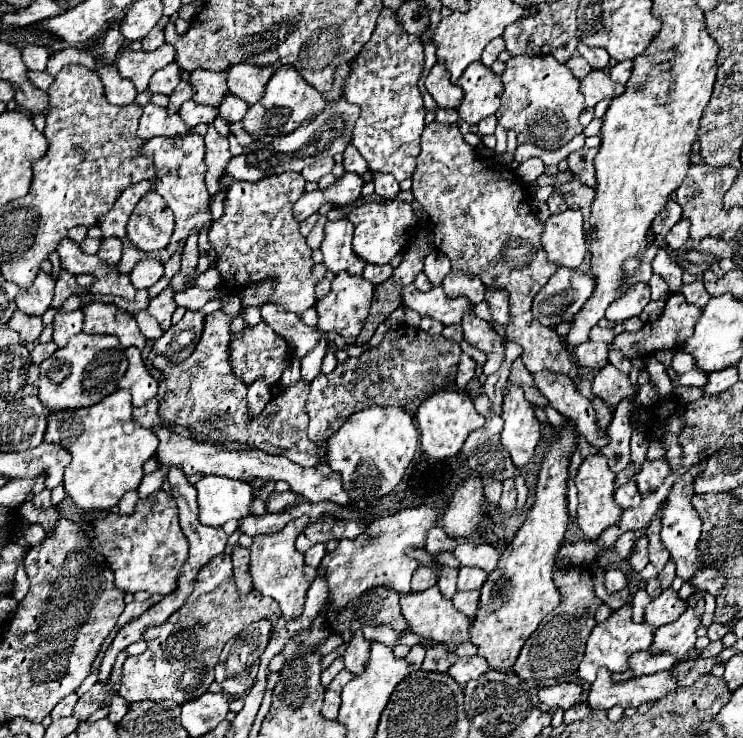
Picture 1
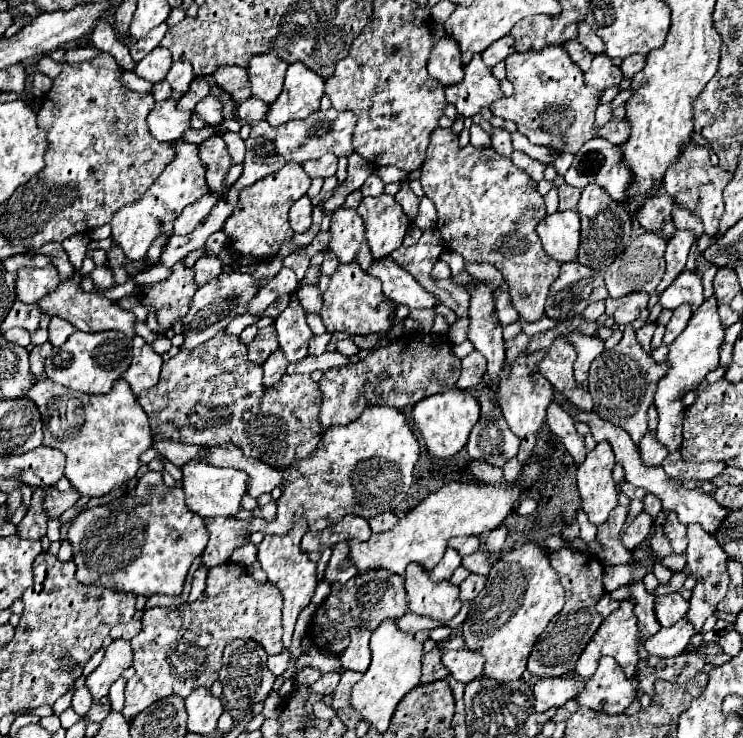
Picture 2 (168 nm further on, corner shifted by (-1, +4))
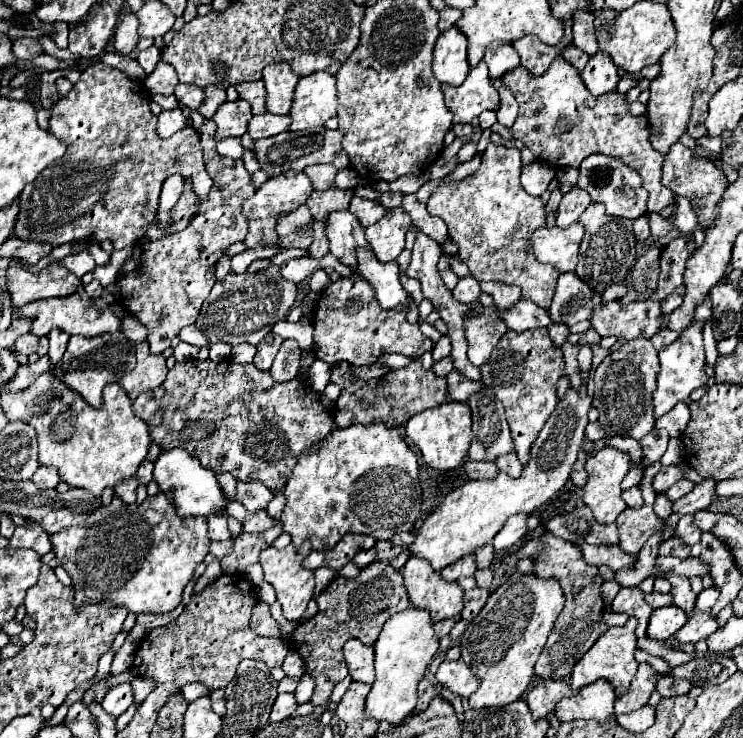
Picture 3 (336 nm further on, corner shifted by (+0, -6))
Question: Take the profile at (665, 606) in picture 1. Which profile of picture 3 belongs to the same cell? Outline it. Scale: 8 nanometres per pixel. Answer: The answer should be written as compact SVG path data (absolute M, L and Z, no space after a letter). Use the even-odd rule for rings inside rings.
M674 604L658 608L650 616L648 636L656 640L664 640L668 638L668 634L674 634L676 630L680 630L680 626L684 626L686 620L688 620L688 614Z

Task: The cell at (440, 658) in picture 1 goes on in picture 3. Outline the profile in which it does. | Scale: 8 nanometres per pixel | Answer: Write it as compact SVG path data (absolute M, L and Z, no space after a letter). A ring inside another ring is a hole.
M422 678L420 684L418 684L418 704L416 704L416 712L422 712L436 694L438 694L436 686L432 686L432 682L428 678Z

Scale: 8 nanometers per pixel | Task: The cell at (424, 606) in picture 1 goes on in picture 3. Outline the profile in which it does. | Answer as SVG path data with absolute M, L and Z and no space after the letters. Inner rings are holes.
M410 558L402 568L402 576L410 604L428 610L432 622L456 618L462 612L462 588L456 582L444 582L440 572L432 570L422 558Z

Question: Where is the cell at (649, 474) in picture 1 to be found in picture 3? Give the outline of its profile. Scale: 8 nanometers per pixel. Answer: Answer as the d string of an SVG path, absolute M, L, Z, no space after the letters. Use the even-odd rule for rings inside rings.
M652 430L648 436L644 436L640 440L640 446L642 446L644 460L648 460L652 464L660 462L660 458L666 452L666 446L668 446L668 432L666 430Z

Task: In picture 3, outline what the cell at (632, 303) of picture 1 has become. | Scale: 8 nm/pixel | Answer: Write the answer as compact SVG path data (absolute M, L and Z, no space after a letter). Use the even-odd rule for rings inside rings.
M620 300L608 302L604 308L594 310L592 326L600 336L616 336L620 340L650 338L660 328L660 304L656 300L636 300L622 304Z

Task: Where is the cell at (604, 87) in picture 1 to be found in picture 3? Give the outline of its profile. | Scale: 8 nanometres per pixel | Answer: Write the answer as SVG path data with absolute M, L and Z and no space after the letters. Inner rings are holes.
M598 52L596 56L592 56L580 74L582 74L582 80L588 88L588 92L594 96L614 92L616 84L620 80L618 72L616 72L616 64L604 52Z

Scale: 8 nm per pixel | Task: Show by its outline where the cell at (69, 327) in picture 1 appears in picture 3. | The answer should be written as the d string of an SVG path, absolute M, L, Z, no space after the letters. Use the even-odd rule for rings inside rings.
M54 328L50 334L48 334L48 340L50 340L50 348L48 348L48 358L52 360L52 364L56 364L60 358L62 358L62 354L64 354L64 350L66 350L66 344L68 344L68 334L64 334L62 330L58 330L58 328Z

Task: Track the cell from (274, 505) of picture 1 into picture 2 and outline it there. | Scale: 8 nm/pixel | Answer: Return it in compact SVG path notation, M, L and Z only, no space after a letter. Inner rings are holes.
M271 494L259 496L257 498L257 508L253 510L253 516L265 518L265 520L273 520L275 514L277 514L277 506L275 506L275 500L271 498Z

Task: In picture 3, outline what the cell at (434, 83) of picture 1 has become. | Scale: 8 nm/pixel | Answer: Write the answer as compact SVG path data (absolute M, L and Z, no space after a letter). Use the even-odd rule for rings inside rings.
M456 26L438 36L432 60L432 72L438 82L460 86L466 80L470 70L466 60L466 44L468 42Z

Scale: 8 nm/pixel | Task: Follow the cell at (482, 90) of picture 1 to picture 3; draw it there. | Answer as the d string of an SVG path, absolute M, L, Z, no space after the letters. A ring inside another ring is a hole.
M478 62L478 66L470 68L470 74L462 86L454 88L442 84L442 90L446 106L454 114L454 124L474 122L480 112L494 110L498 104L498 92L488 78L488 68L484 62Z

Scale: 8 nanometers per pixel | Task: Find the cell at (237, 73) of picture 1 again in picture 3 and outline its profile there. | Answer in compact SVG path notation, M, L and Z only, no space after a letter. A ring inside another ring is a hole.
M286 62L268 64L262 72L262 82L266 86L266 112L288 114L292 90L298 82L298 76L292 74L290 66Z

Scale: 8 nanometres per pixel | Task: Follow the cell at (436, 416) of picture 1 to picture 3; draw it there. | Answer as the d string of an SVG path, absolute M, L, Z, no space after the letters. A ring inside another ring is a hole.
M446 402L416 414L406 424L406 436L420 448L424 462L434 470L452 470L468 454L472 442L472 416L466 402Z

